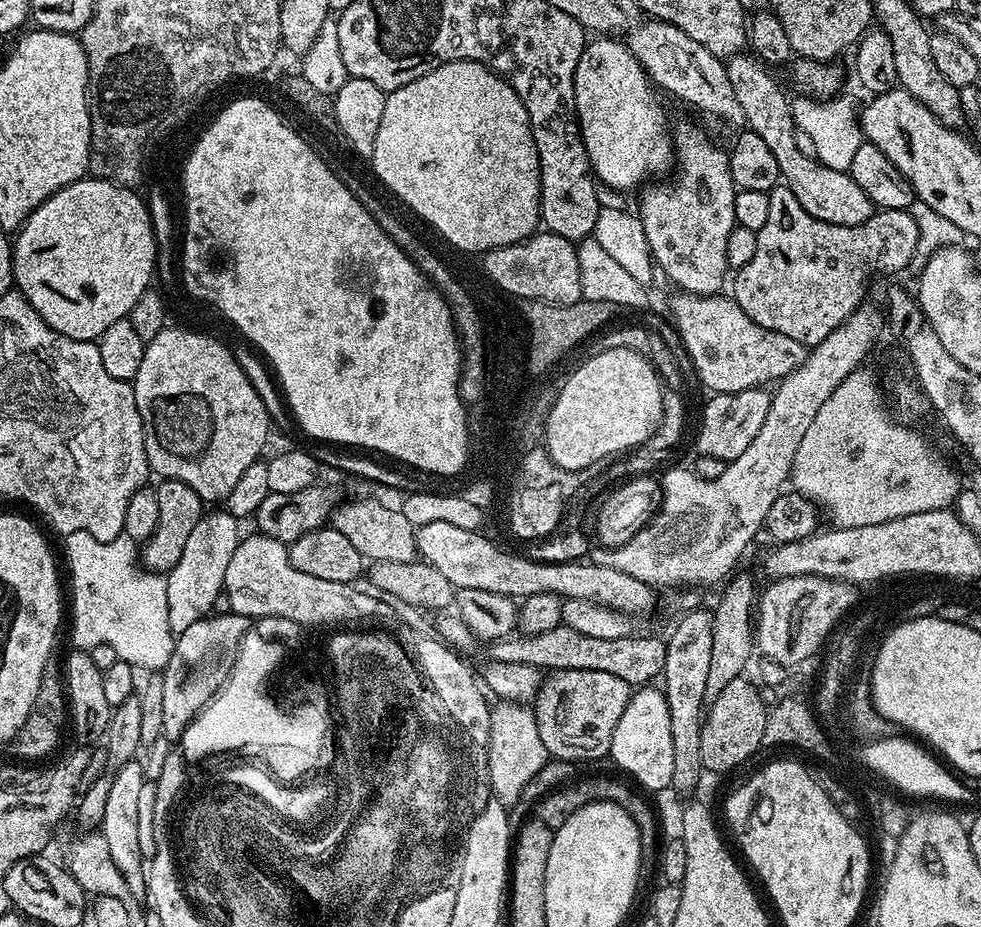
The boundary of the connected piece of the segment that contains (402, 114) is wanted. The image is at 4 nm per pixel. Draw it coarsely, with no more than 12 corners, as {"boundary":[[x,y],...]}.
{"boundary":[[504,77],[387,93],[370,164],[460,252],[527,240],[540,159]]}

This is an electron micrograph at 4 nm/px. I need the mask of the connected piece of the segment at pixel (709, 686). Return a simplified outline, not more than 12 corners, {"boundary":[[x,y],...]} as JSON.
{"boundary":[[733,575],[711,613],[705,692],[741,679],[754,655],[758,587]]}

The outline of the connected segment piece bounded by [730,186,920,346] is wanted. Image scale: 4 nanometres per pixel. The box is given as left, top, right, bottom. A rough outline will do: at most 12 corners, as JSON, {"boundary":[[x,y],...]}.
{"boundary":[[773,188],[730,295],[815,346],[865,299],[868,268],[920,248],[911,211],[847,228]]}

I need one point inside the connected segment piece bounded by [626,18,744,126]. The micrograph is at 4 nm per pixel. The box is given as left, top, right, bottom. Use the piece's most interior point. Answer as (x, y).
(676, 64)

